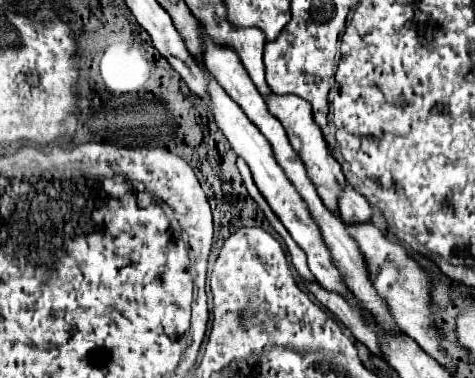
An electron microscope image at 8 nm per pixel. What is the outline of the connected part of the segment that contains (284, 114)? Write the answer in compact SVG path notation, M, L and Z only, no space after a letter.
M276 93L266 95L264 101L268 105L268 111L284 125L288 141L292 143L292 149L302 159L302 163L304 163L304 167L308 171L308 177L314 183L320 199L332 211L332 207L336 207L336 191L340 191L340 183L346 183L346 179L342 175L340 163L328 153L322 131L316 127L314 119L312 119L312 109L308 107L308 101L304 101L304 99L296 97L296 95L276 95Z

